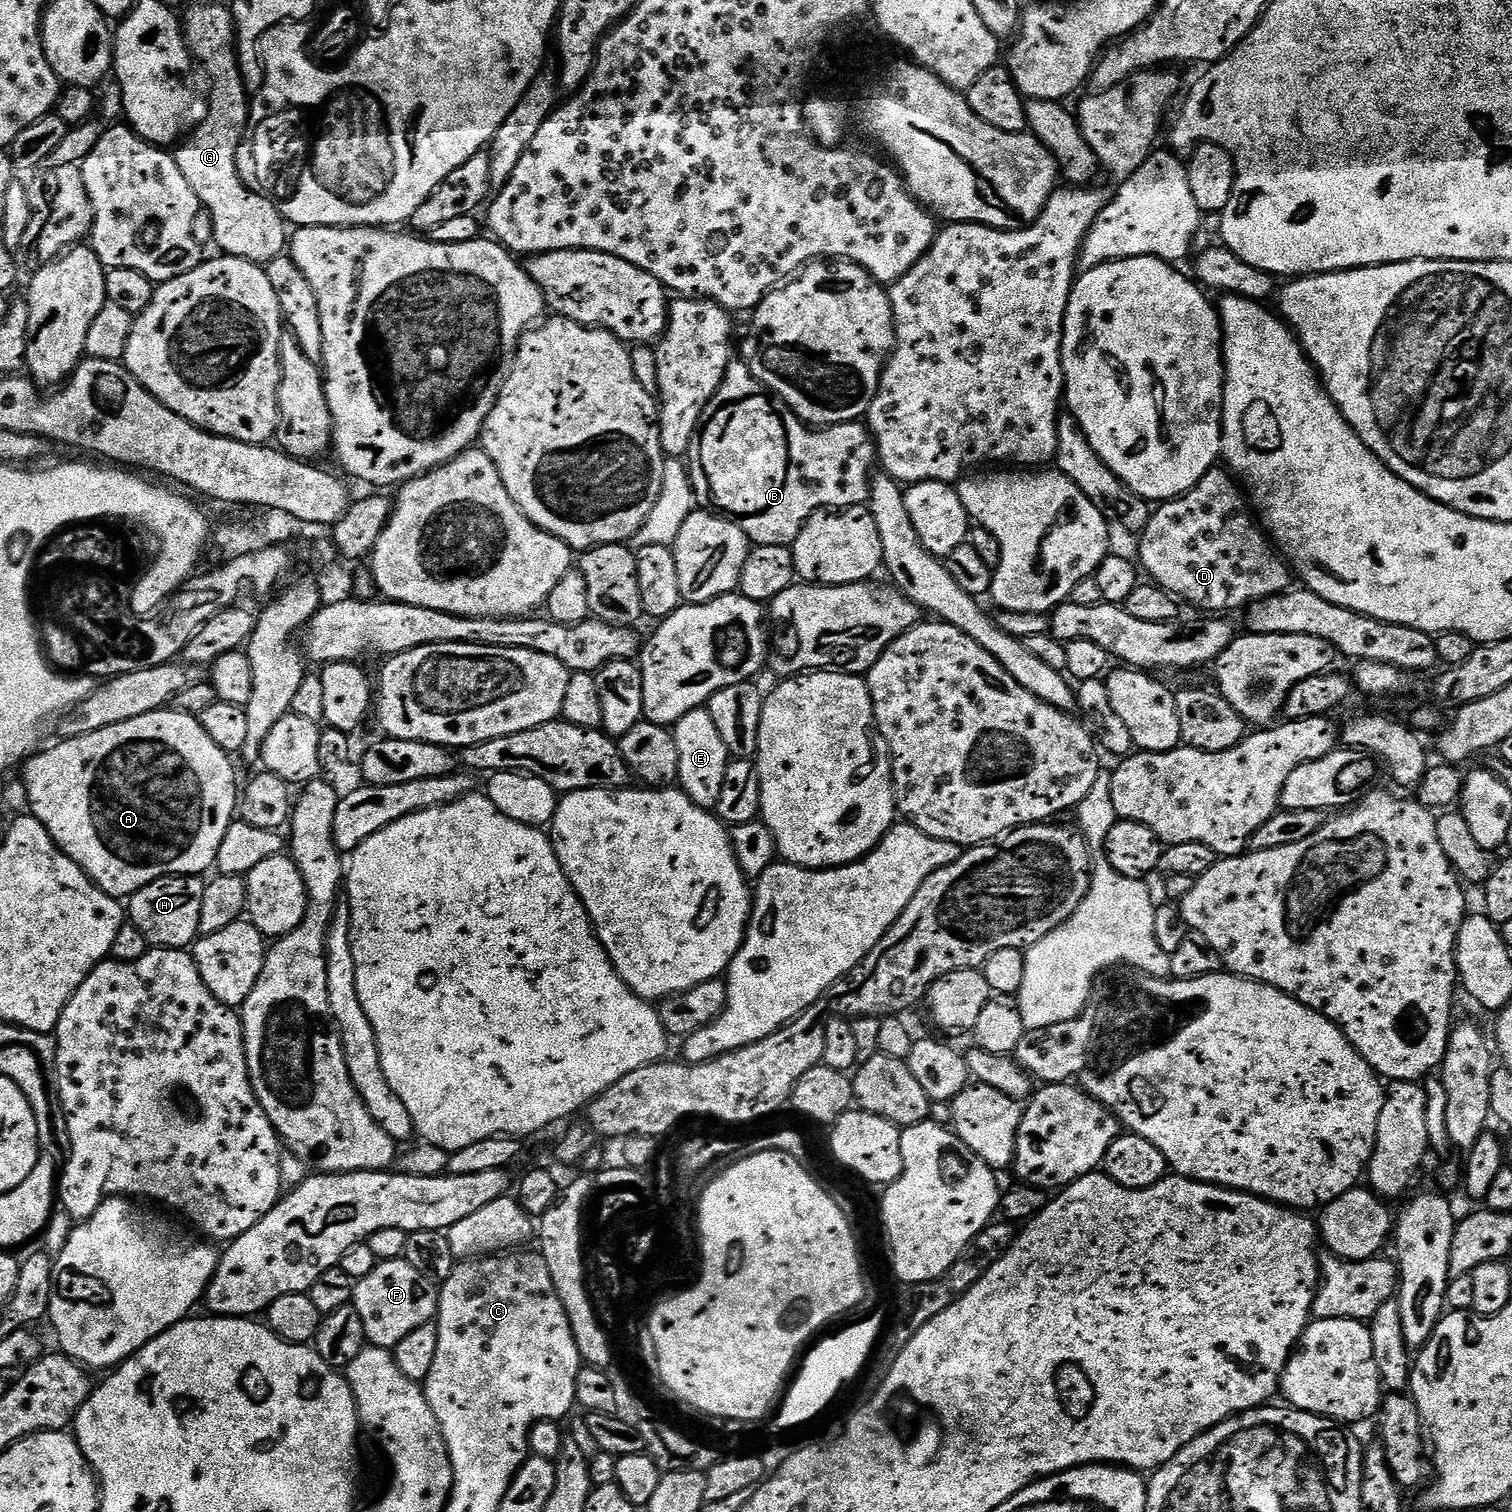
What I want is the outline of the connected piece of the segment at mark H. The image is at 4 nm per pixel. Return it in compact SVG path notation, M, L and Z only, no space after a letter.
M163 876L130 897L126 904L127 919L146 934L149 945L191 949L200 936L204 885L205 881L198 876Z

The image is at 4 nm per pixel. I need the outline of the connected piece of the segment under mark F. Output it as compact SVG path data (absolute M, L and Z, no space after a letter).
M401 1258L377 1263L366 1278L355 1281L351 1305L358 1310L358 1318L362 1318L365 1341L374 1348L394 1350L406 1334L414 1334L418 1326L435 1321L440 1310L440 1294L430 1278L422 1278L414 1266Z

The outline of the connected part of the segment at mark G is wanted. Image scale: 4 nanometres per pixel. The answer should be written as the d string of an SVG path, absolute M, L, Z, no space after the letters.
M194 5L188 12L188 20L186 16L186 39L195 63L204 64L212 92L210 88L207 93L206 118L175 149L178 170L186 174L190 190L194 190L203 211L214 220L215 247L220 247L219 251L225 256L237 256L252 264L267 266L274 258L285 255L290 244L290 228L277 201L250 191L236 165L244 131L248 128L250 93L244 89L240 59L236 56L236 24L232 21L231 7Z

